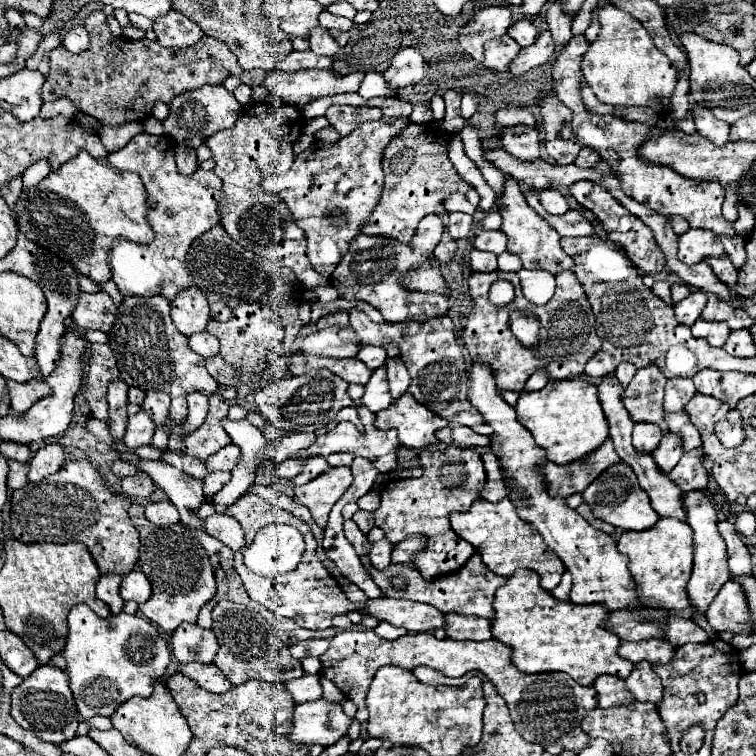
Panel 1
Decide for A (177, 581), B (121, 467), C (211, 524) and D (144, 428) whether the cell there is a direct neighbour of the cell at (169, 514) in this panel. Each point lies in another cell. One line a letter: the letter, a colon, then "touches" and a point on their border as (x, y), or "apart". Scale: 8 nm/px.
A: touches (154, 522)
B: apart
C: apart
D: apart

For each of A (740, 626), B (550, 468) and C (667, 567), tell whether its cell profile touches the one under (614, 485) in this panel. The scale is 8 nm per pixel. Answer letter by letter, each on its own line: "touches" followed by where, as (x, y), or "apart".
A: apart
B: touches (599, 474)
C: touches (640, 530)

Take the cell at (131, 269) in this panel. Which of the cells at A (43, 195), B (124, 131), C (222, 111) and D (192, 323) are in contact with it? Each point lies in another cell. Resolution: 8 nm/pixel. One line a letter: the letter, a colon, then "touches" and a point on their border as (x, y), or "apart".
A: touches (146, 216)
B: touches (127, 143)
C: touches (169, 137)
D: touches (182, 290)

